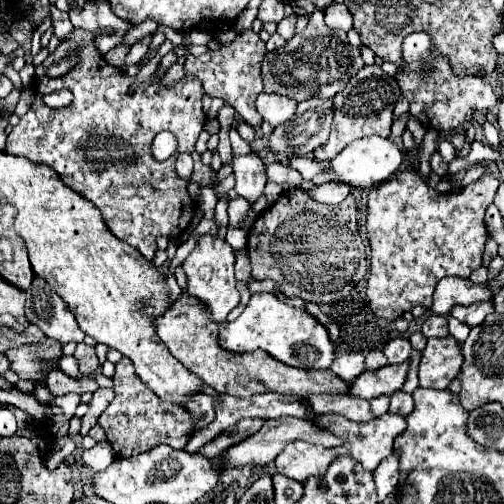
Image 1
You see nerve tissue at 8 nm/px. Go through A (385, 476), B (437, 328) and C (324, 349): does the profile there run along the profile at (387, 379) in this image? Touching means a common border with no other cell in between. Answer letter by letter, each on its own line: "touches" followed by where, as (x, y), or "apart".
A: apart
B: apart
C: apart

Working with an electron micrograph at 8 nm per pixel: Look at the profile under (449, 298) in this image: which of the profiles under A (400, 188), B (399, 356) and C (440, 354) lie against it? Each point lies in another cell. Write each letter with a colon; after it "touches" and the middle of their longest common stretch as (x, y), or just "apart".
A: touches (440, 280)
B: apart
C: apart

